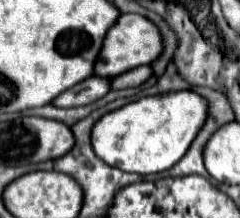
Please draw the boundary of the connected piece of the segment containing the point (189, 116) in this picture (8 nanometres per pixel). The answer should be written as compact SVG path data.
M169 91L143 97L117 111L103 115L91 135L95 153L111 167L121 171L151 175L171 169L189 149L207 119L209 103L195 91Z

